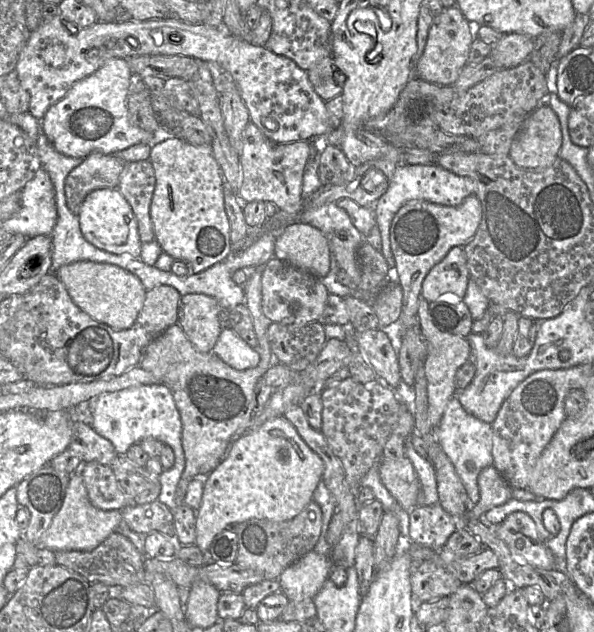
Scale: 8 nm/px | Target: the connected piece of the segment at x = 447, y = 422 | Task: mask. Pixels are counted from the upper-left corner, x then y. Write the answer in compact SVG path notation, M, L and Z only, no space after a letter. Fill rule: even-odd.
M454 396L449 400L440 423L434 428L434 435L440 447L453 463L469 499L473 504L477 504L480 500L478 476L482 469L493 465L493 431L491 424L467 412L457 397ZM468 461L474 463L473 470L467 467Z

